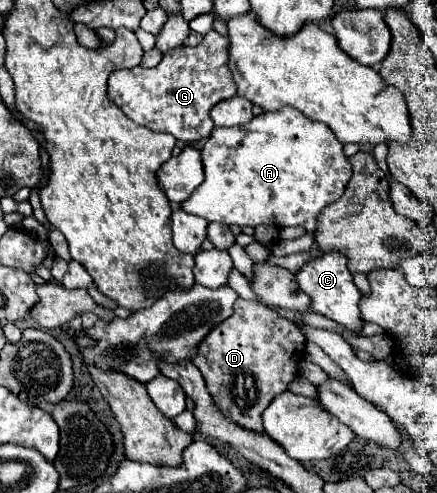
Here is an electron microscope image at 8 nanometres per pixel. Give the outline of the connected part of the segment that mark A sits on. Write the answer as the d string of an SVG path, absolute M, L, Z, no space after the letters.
M292 107L266 111L246 125L212 129L212 135L202 147L202 167L204 181L198 185L198 191L194 191L194 195L190 195L190 199L180 205L182 211L204 217L206 221L240 227L298 225L306 231L314 231L320 211L340 199L352 177L352 165L344 155L342 143L338 143L330 127L324 123L310 123L310 119Z

